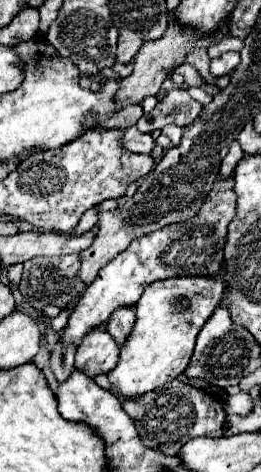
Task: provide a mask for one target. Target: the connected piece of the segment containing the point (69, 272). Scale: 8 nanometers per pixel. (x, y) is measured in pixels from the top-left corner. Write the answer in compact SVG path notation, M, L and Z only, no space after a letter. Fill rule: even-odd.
M58 255L58 257L36 257L34 261L24 263L24 275L20 283L20 293L24 301L34 309L44 309L46 305L56 305L64 309L74 299L80 299L86 291L86 283L80 281L78 269L80 269L80 255ZM42 261L42 265L38 265Z

